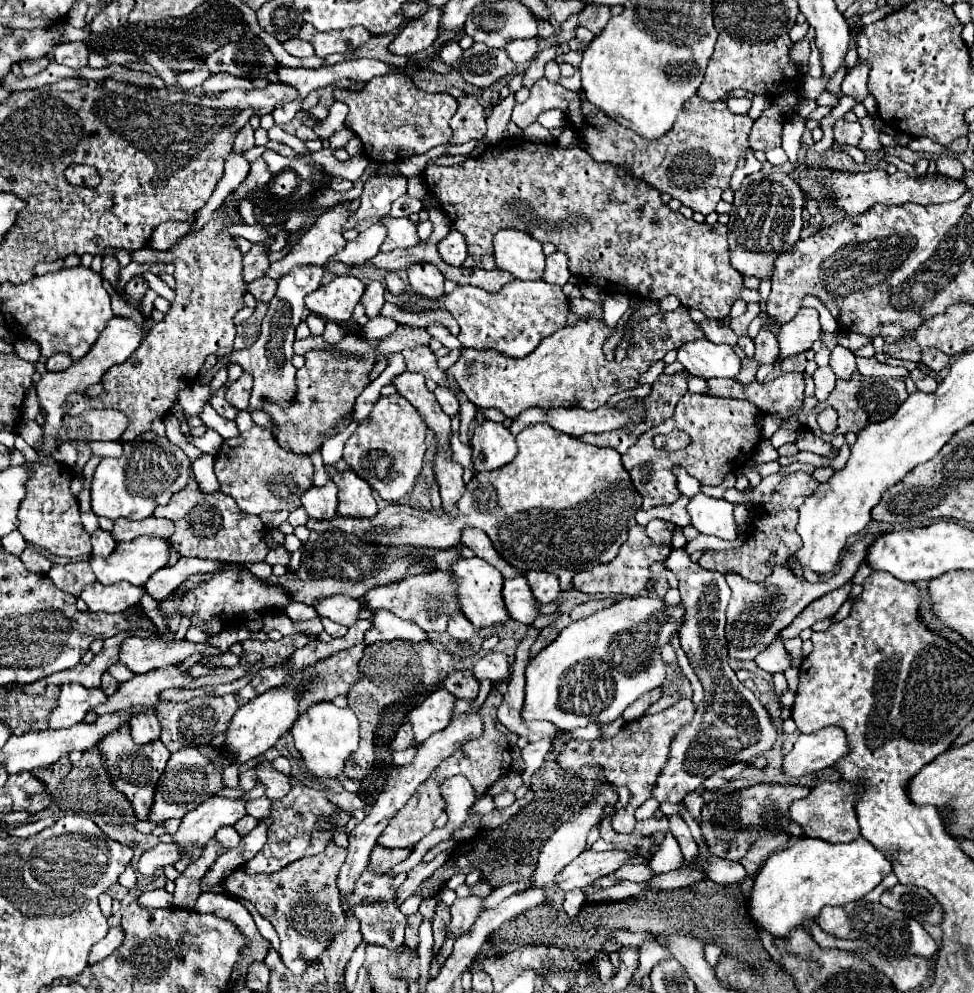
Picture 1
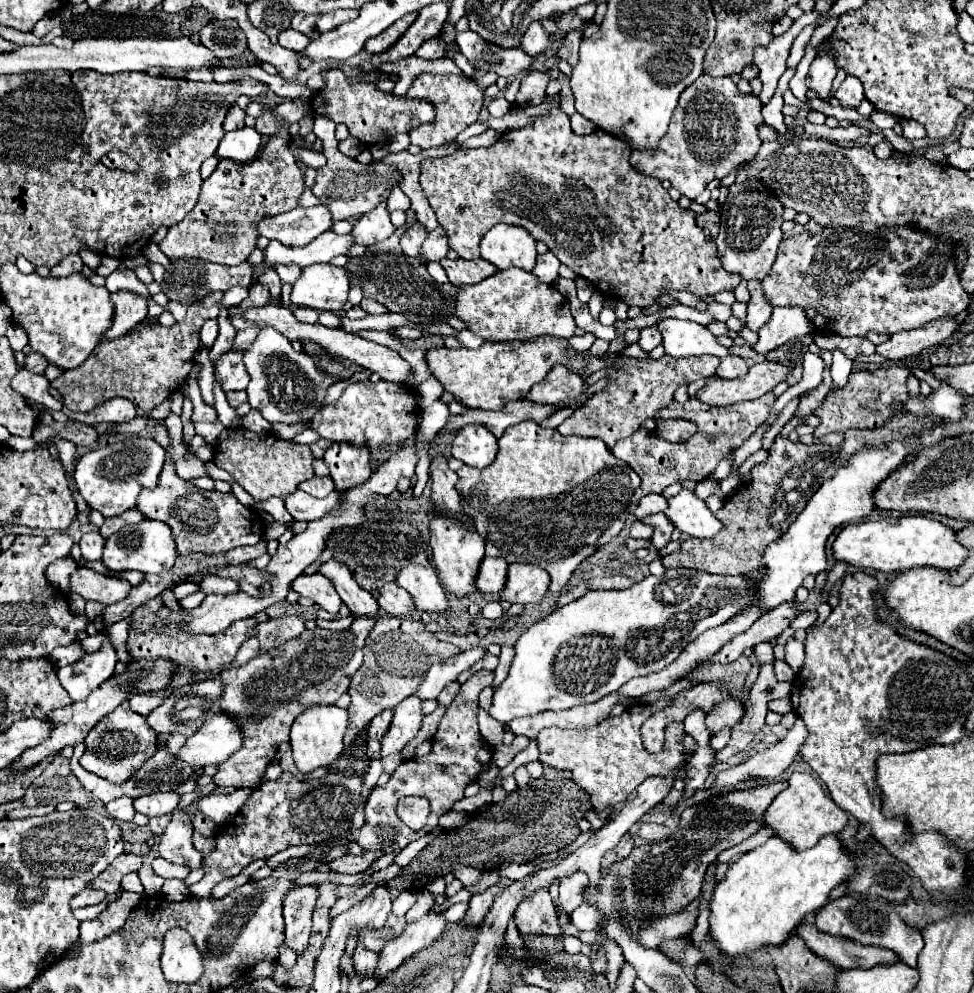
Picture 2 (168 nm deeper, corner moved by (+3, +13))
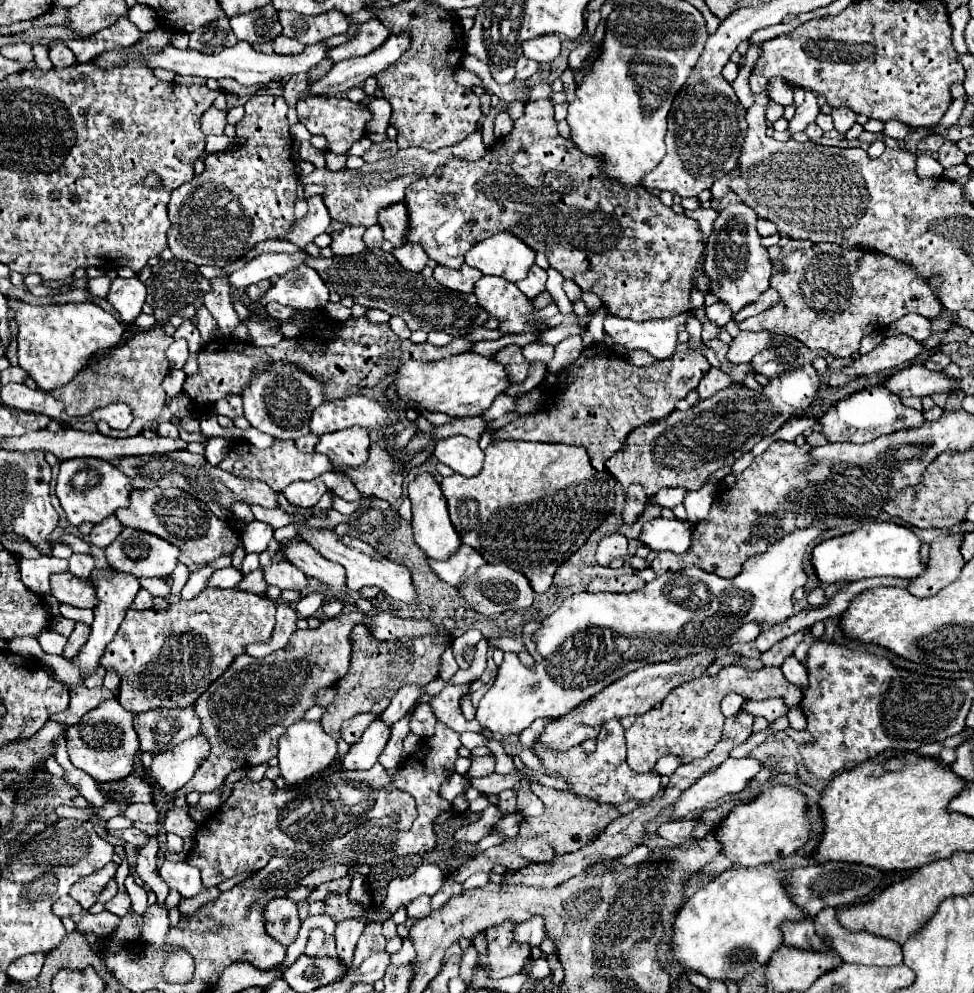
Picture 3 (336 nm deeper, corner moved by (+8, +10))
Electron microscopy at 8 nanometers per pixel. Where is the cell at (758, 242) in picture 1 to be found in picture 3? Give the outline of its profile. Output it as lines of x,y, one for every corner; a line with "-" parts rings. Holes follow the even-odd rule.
730,203
720,211
714,229
706,243
706,261
704,271
708,273
712,287
710,291
720,297
720,301
728,303
732,313
736,315
744,305
756,301
760,293
770,287
772,261
768,257
768,249
762,245
762,237
756,231
758,215
752,207
744,203

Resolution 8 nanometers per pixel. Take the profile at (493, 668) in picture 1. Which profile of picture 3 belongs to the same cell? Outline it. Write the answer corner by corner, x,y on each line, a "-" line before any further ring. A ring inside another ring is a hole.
404,685
392,699
392,703
388,705
388,709
380,715
380,719
384,719
386,723
396,723
398,719
402,719
408,709
412,709
418,699
424,695
422,685

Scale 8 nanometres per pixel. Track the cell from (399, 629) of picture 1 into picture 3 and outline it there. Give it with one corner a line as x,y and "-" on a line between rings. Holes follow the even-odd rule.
280,543
280,551
288,557
292,565
296,565
306,577
314,577
326,585
326,595
344,599
348,595
346,571
342,565
328,561
308,543

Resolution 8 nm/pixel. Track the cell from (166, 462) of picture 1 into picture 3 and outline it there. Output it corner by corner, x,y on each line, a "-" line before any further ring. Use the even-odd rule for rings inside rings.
68,459
60,463
60,475
56,479
56,495
68,515
70,525
82,525
84,521
100,523
106,517
114,515
116,509
130,505
132,493
132,477
124,475
116,465
104,459

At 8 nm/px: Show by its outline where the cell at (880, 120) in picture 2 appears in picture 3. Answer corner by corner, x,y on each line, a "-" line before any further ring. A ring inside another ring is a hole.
884,121
884,131
886,137
894,137
894,139
904,139
908,133
908,125
900,123
900,121

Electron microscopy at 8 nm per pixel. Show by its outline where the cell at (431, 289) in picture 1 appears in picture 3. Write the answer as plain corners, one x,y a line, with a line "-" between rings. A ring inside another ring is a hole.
396,203
380,211
378,223
384,227
384,239
388,239
394,247
402,247
404,243
408,243
410,217
404,203

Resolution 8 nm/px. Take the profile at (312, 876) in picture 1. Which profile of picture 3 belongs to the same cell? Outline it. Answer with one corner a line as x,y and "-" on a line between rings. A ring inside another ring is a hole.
276,899
268,903
264,911
266,919
266,931
272,935
278,943
282,945
292,945
298,929
300,929
300,917
298,917
298,907
296,901
292,899

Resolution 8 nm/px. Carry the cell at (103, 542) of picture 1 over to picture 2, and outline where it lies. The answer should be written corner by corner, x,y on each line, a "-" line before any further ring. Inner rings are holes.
99,532
83,534
83,538
81,538
81,542
79,542
83,558
85,558
85,560
101,560
103,544
105,544
105,538
103,538

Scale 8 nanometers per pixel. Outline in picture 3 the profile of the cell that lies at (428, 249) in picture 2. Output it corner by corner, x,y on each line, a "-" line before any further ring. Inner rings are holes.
406,243
404,247
394,249
392,253
400,261
400,265
406,267
408,271
422,271
428,263
428,255
420,243

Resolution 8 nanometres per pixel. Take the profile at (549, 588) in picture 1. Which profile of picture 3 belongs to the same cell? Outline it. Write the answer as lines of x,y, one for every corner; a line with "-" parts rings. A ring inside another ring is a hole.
490,563
480,567
480,571
472,579
468,579
468,583
464,583
464,587
460,587
460,593
474,611
478,611
486,617
498,615
504,611
528,609
534,599
534,591
532,591
528,579
524,577
524,573
514,571
506,565
490,565

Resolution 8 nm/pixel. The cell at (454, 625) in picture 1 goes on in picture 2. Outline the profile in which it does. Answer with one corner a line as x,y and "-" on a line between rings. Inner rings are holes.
405,564
405,568
395,574
395,582
409,592
417,610
425,610
429,614
447,612
447,596
431,566

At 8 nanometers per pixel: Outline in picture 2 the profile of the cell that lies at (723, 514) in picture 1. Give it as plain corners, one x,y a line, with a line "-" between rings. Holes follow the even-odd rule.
681,490
677,496
669,498
667,504
669,506
665,510
665,516
677,530
681,530
681,534
709,540
723,528
715,514
709,512
705,502
691,490

